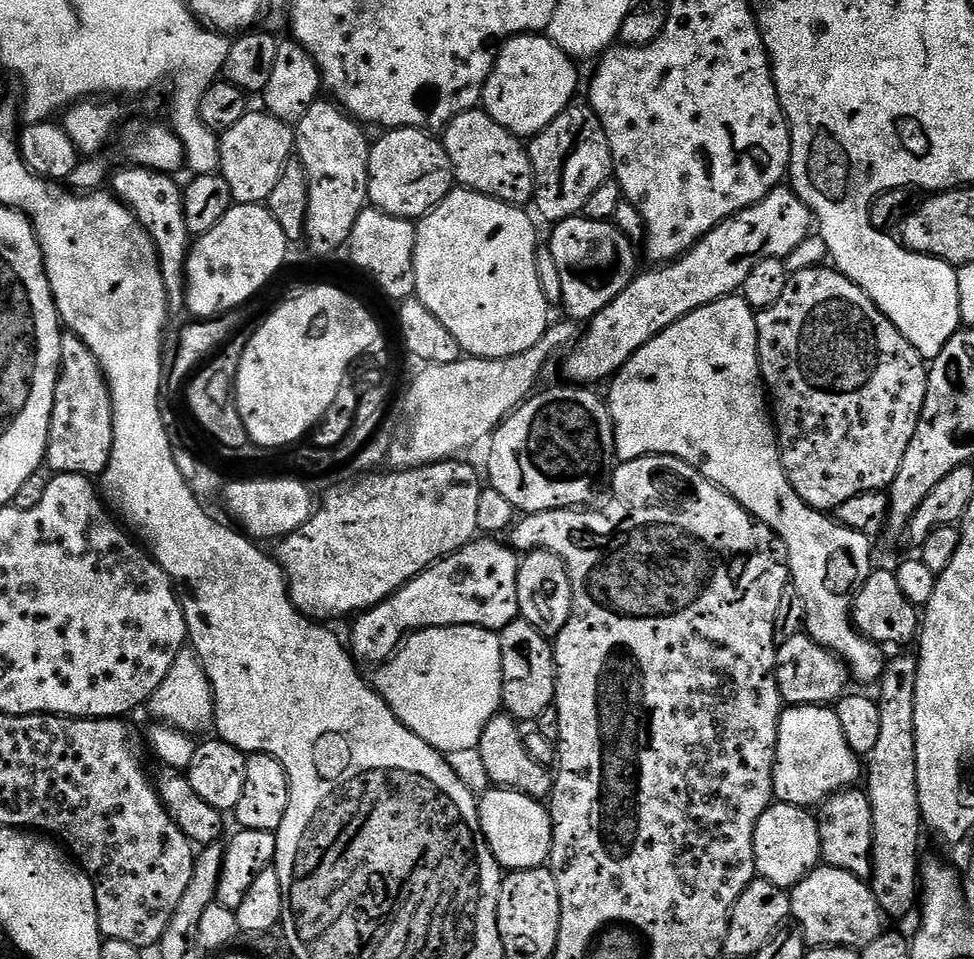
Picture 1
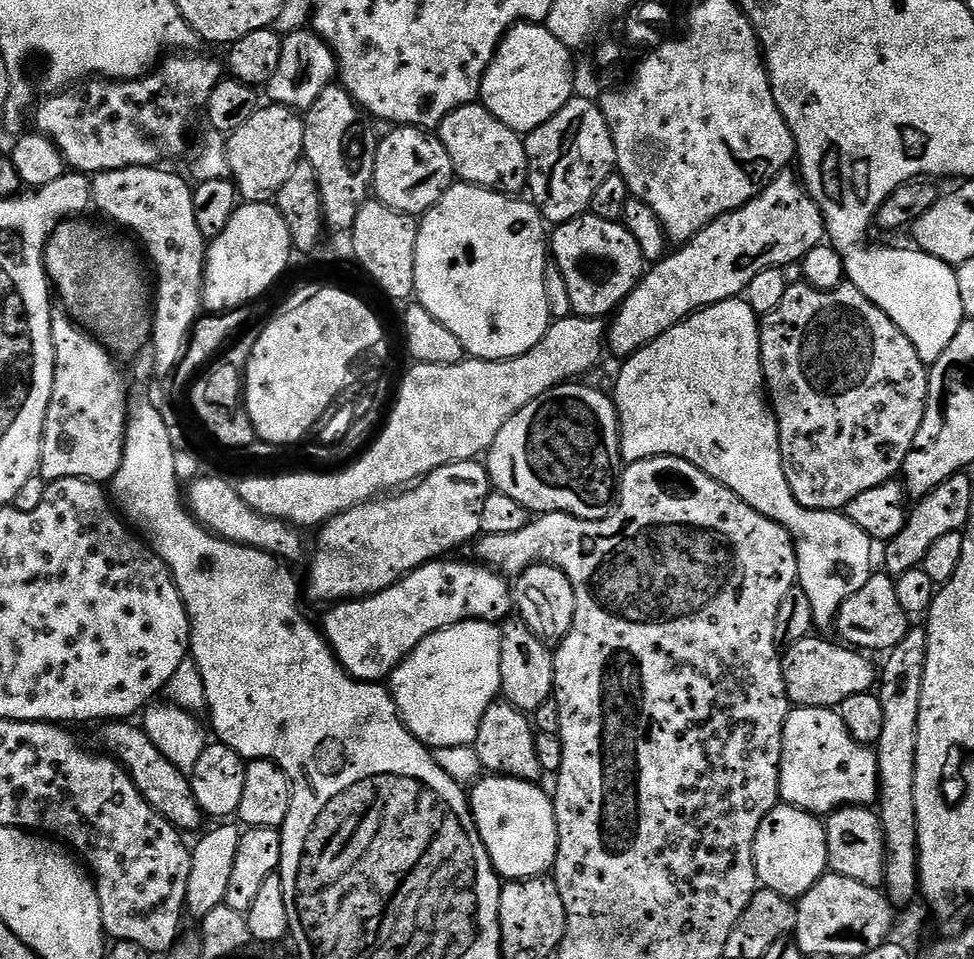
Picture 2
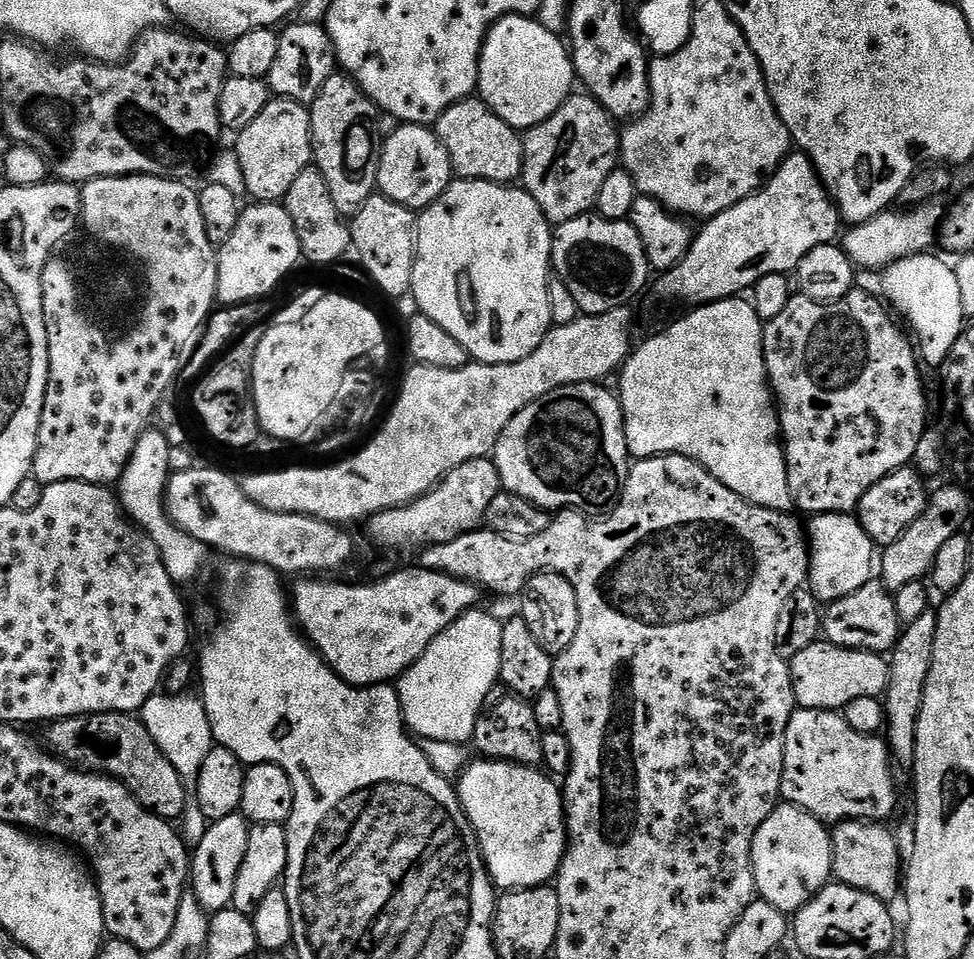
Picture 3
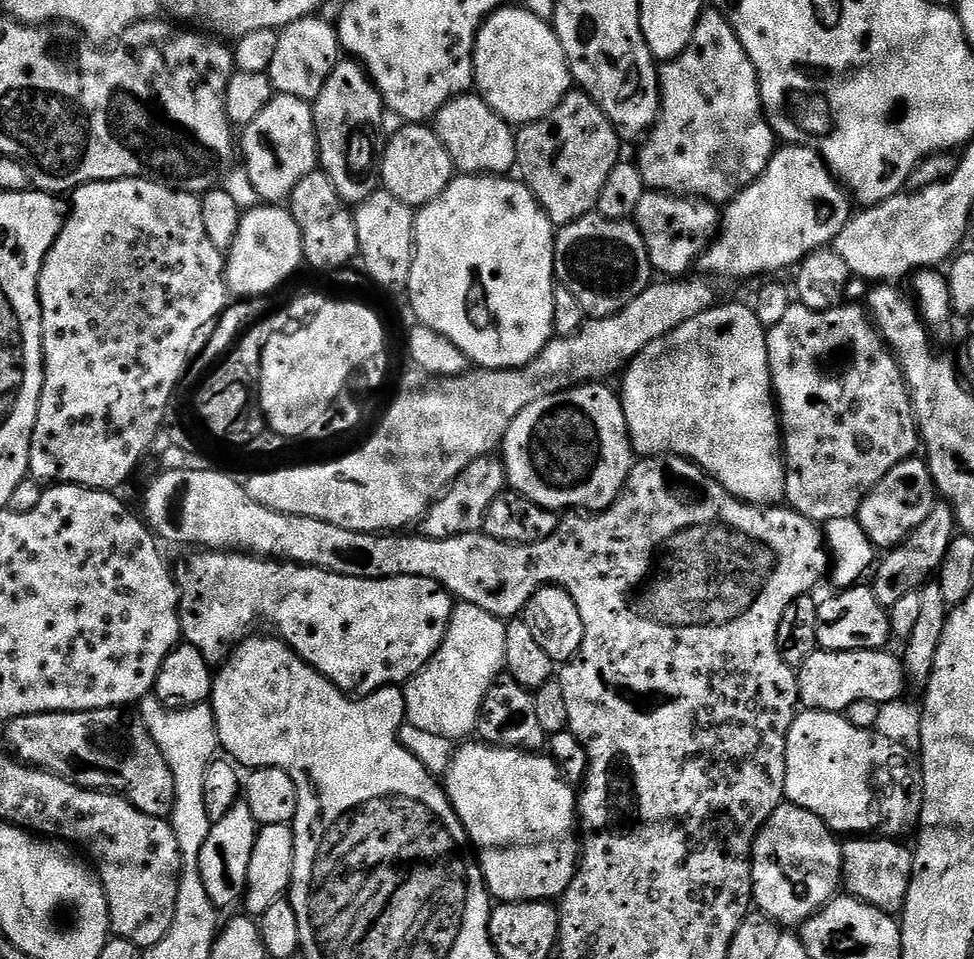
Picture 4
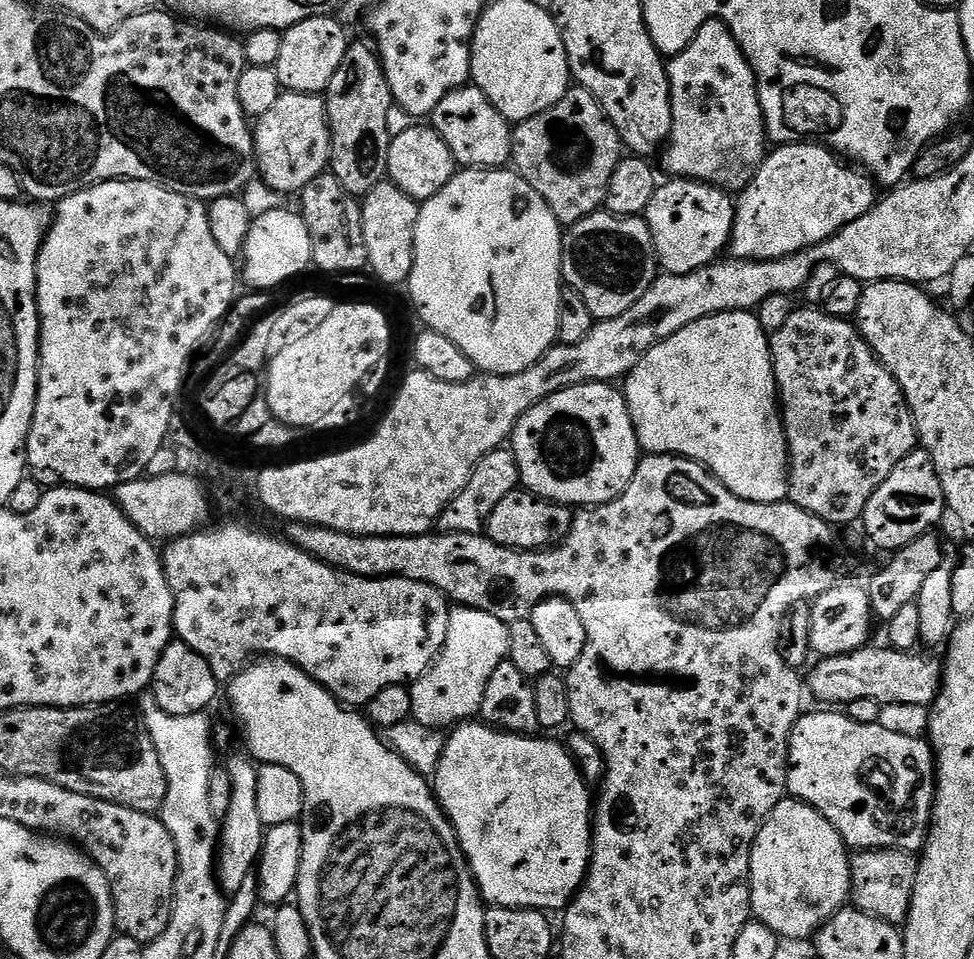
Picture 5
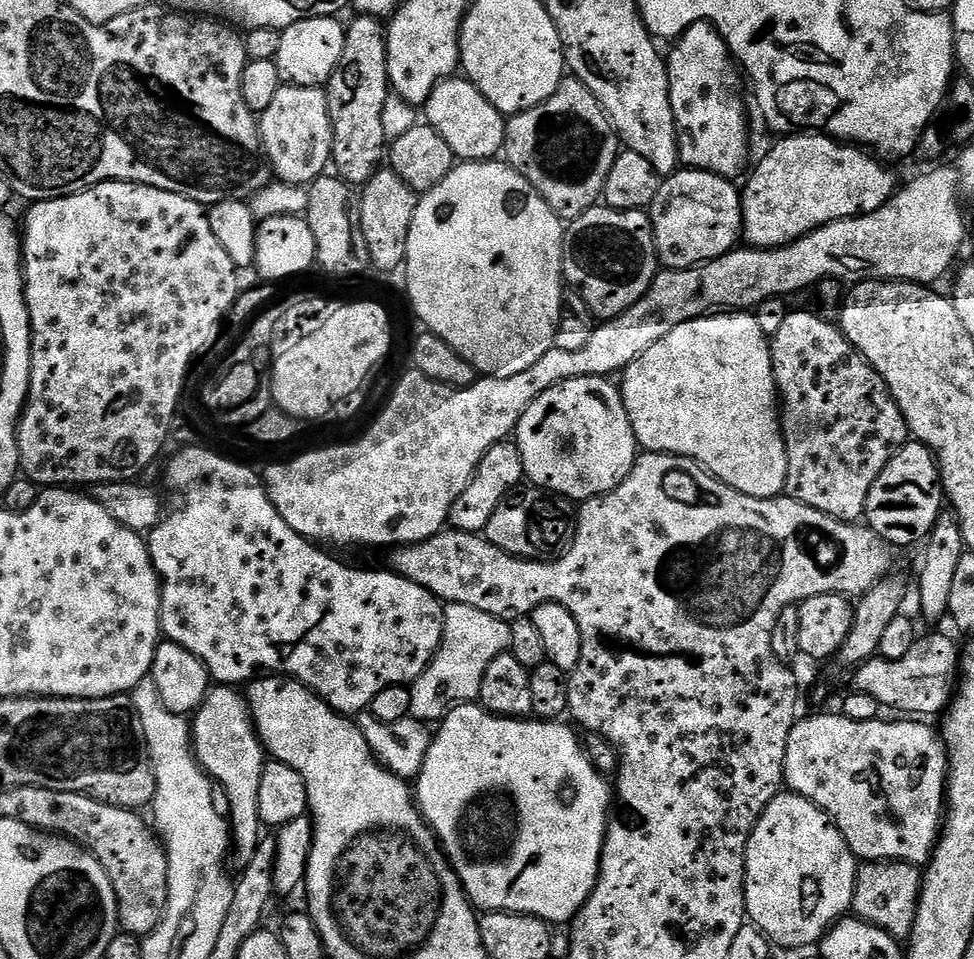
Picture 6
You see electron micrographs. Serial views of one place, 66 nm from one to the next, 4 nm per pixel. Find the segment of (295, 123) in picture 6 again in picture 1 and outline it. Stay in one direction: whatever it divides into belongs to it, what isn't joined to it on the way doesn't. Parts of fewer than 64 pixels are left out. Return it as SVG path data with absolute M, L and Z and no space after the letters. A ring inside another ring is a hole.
M249 110L230 130L219 133L219 175L226 178L237 204L264 204L270 198L282 170L294 156L293 125L274 118L263 110Z

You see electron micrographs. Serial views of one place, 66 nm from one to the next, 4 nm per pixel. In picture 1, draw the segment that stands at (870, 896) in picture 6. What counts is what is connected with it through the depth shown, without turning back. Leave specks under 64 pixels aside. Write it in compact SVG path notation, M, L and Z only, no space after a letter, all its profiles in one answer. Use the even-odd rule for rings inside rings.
M856 791L834 792L819 805L820 855L827 867L846 870L867 881L872 874L872 815L867 791Z

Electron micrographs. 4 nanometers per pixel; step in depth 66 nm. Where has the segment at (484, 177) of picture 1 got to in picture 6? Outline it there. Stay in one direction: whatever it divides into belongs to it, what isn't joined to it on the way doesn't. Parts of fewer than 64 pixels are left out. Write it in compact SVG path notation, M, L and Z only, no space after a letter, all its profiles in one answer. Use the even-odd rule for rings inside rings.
M466 78L444 80L422 106L422 116L450 146L453 157L460 162L497 159L503 153L506 138L506 117Z

